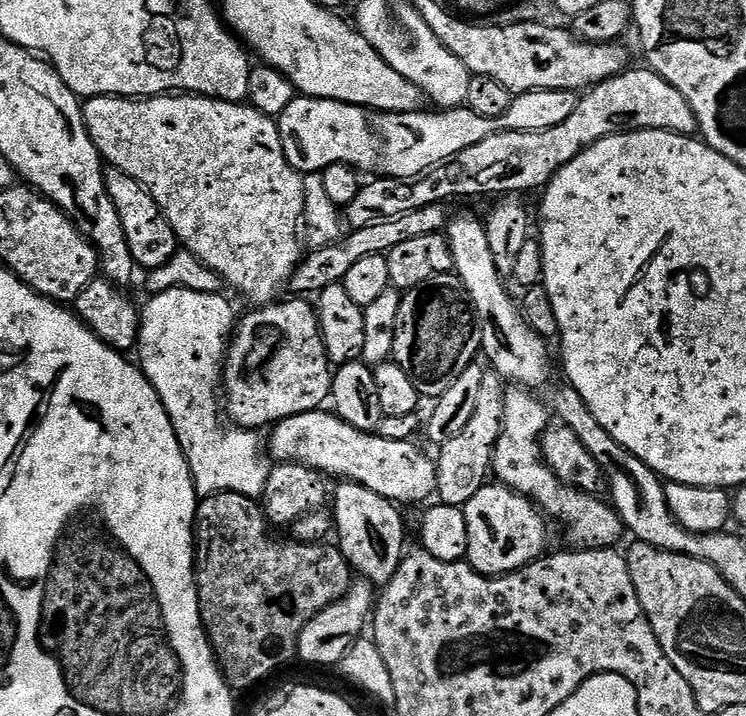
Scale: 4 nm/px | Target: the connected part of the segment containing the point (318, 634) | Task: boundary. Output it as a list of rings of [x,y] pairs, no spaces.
[[[363,578],[353,579],[348,587],[348,595],[326,606],[326,610],[319,612],[313,620],[308,621],[301,628],[300,637],[296,643],[299,659],[304,659],[308,664],[339,665],[353,644],[365,635],[377,599],[374,585],[370,581]]]

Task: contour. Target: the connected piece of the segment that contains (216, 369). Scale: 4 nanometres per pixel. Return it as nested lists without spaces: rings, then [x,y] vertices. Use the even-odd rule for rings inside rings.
[[[184,287],[168,289],[165,292],[153,295],[149,300],[150,302],[148,305],[143,305],[140,314],[140,339],[138,341],[140,360],[138,359],[138,367],[144,371],[144,377],[151,382],[154,386],[154,390],[158,390],[158,398],[162,398],[162,406],[166,406],[166,414],[170,414],[172,425],[174,426],[174,434],[178,438],[178,446],[182,446],[182,454],[186,454],[186,462],[190,466],[192,483],[196,486],[197,497],[203,498],[205,496],[213,496],[219,492],[237,492],[243,496],[250,496],[253,498],[263,497],[270,471],[270,460],[262,451],[262,440],[259,440],[259,438],[256,437],[259,435],[257,435],[253,429],[241,428],[229,422],[222,415],[222,369],[226,359],[230,337],[238,323],[238,312],[235,312],[235,310],[232,309],[231,302],[220,292],[199,293],[198,290],[190,290]]]

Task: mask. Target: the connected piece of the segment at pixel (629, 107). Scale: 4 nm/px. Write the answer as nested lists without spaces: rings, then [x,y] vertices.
[[[647,66],[635,68],[629,67],[618,76],[612,76],[601,84],[595,85],[591,90],[585,91],[577,101],[574,114],[566,118],[566,122],[558,122],[550,130],[541,132],[495,132],[490,138],[462,150],[454,159],[447,164],[416,177],[415,180],[393,180],[391,178],[376,178],[373,184],[365,183],[361,187],[357,197],[346,207],[346,220],[352,223],[353,229],[365,228],[371,224],[377,224],[382,219],[401,216],[407,212],[418,210],[422,206],[431,204],[444,204],[455,196],[488,196],[491,192],[504,192],[500,194],[520,194],[516,192],[528,192],[531,188],[543,189],[562,166],[566,166],[578,153],[584,152],[592,144],[596,144],[607,136],[616,136],[620,132],[638,132],[645,128],[650,130],[662,130],[663,132],[677,132],[680,136],[696,136],[696,115],[694,110],[666,82],[661,76],[653,72]]]

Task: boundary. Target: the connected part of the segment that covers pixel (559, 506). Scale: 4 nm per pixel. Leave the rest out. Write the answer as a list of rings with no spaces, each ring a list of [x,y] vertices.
[[[512,386],[505,391],[504,421],[502,422],[500,437],[497,438],[494,446],[491,475],[499,483],[505,484],[508,488],[531,498],[553,521],[555,521],[554,519],[561,520],[564,523],[565,530],[568,531],[569,538],[576,543],[573,545],[590,548],[606,548],[619,545],[620,535],[625,535],[626,529],[624,521],[621,520],[620,513],[616,511],[615,507],[607,499],[604,499],[605,501],[599,500],[599,495],[583,492],[578,488],[565,484],[544,463],[544,458],[540,454],[540,437],[550,427],[550,420],[548,420],[550,408],[545,401],[544,405],[536,396],[539,395],[533,394],[524,386]]]

